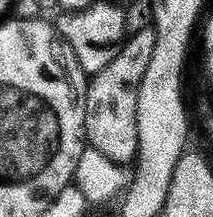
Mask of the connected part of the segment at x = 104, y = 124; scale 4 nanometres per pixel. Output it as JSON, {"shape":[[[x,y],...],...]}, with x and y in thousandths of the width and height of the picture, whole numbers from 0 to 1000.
{"shape":[[[690,115],[606,152],[601,175],[540,235],[526,281],[418,369],[399,447],[399,604],[427,691],[469,705],[549,760],[610,747],[643,719],[648,636],[629,558],[629,470],[648,396],[695,309],[695,263],[723,221],[723,134]]]}

